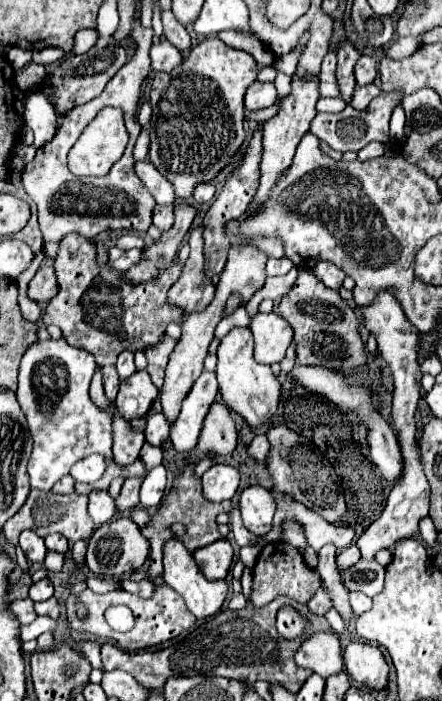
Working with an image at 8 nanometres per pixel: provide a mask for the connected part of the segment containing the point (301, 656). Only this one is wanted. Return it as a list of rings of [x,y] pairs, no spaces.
[[[332,630],[310,634],[302,646],[296,650],[296,664],[302,668],[310,668],[312,672],[328,678],[344,670],[340,636]]]

